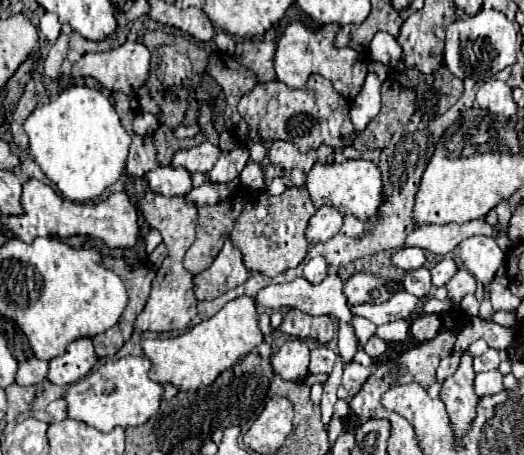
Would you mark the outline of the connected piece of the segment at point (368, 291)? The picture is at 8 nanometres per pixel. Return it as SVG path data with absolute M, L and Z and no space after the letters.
M356 272L352 274L344 284L344 294L348 302L360 304L360 302L382 302L390 298L390 292L386 286L372 274L372 272Z

